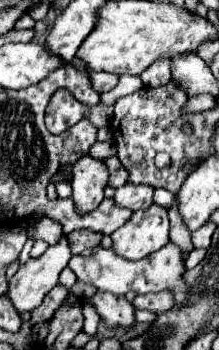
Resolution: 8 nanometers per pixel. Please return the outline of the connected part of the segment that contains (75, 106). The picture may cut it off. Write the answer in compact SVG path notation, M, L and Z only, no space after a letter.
M57 90L51 96L45 114L45 126L51 134L61 134L83 118L87 118L95 128L103 128L105 124L109 124L109 116L97 114L95 106L83 106L83 102L75 100L69 90Z

